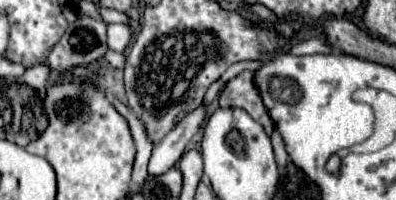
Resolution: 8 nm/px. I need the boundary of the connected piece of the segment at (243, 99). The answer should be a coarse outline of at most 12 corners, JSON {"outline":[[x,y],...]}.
{"outline":[[252,71],[230,79],[222,107],[240,107],[270,135],[274,123],[258,95]]}

